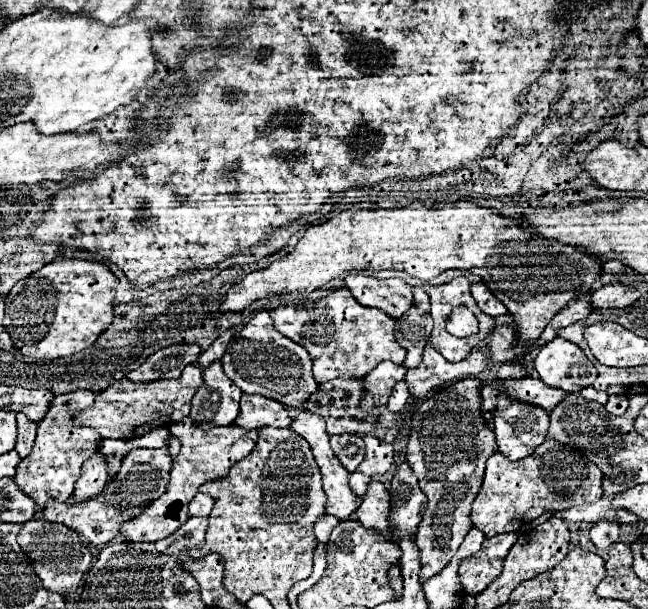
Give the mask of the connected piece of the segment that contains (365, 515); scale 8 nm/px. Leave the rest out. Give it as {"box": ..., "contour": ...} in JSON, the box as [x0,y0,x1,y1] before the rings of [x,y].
{"box":[357,480,389,538],"contour":[[[371,480],[367,492],[359,498],[357,520],[373,530],[379,530],[387,538],[387,510],[389,510],[389,494],[385,484]]]}

